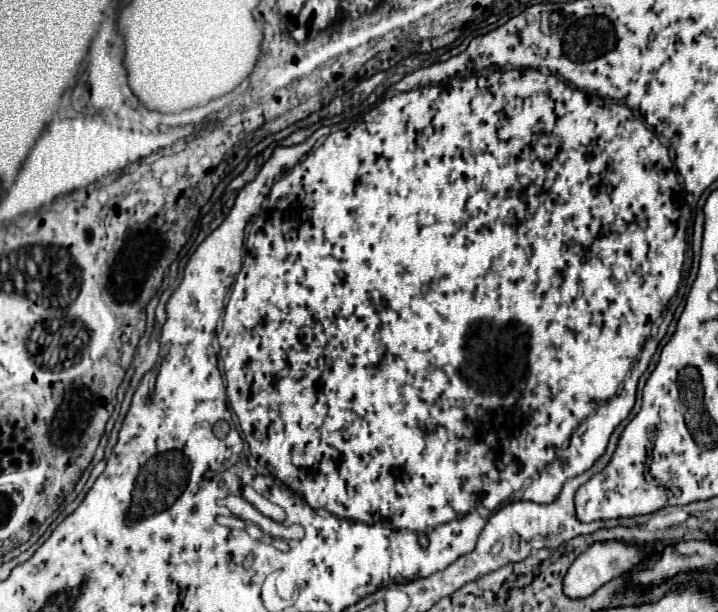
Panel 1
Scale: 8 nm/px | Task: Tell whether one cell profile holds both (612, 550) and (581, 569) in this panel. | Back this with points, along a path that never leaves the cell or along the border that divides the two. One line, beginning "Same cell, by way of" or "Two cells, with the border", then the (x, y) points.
Same cell, by way of (593, 561)

